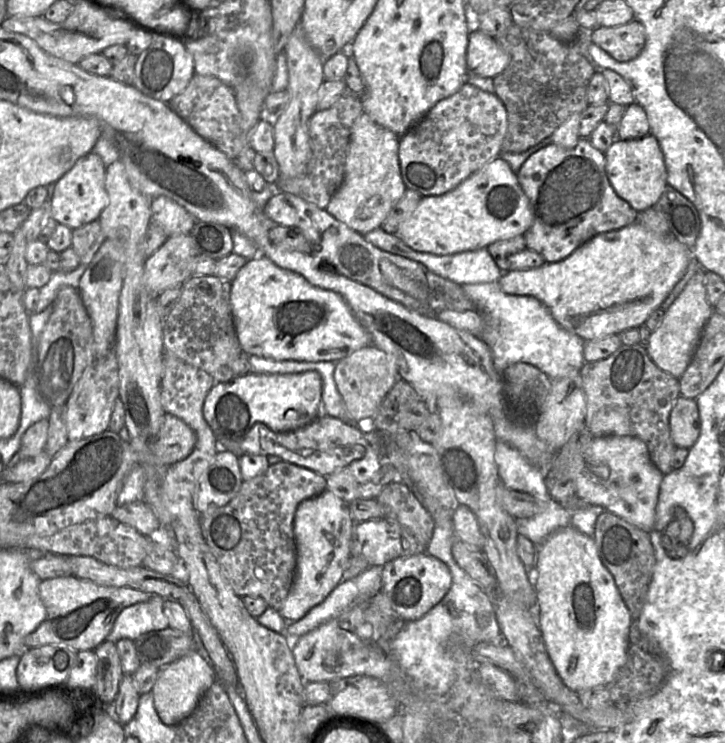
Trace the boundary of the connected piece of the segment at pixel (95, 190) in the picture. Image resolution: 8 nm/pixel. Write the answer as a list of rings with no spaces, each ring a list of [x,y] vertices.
[[[90,152],[78,159],[74,166],[58,181],[48,185],[50,217],[72,230],[97,220],[108,202],[105,169],[100,156]]]

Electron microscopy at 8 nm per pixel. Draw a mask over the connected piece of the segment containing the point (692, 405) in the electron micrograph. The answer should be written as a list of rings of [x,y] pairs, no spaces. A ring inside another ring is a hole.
[[[679,396],[669,417],[675,447],[690,449],[700,435],[700,416],[696,399]]]

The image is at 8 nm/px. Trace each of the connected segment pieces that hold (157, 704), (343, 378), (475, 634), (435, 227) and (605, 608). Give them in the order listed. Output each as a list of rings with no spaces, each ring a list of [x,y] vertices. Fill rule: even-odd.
[[[196,649],[161,667],[151,692],[155,710],[162,722],[169,726],[181,723],[195,710],[204,692],[216,680],[213,667]]]
[[[373,345],[357,350],[336,362],[334,371],[334,380],[337,390],[344,402],[348,416],[354,423],[365,421],[364,424],[367,424],[374,418],[385,396],[399,379],[401,378],[398,375],[394,361],[389,358],[385,352]]]
[[[451,519],[451,525],[449,526],[437,524],[435,525],[433,536],[426,547],[426,551],[428,554],[443,561],[449,567],[451,575],[452,575],[452,586],[450,590],[445,595],[445,597],[437,605],[435,605],[429,612],[427,612],[424,616],[422,616],[421,618],[417,620],[407,622],[403,626],[403,628],[400,630],[400,632],[389,642],[389,652],[392,654],[393,658],[397,662],[402,672],[407,676],[407,678],[412,682],[412,684],[415,687],[423,690],[428,695],[429,698],[441,698],[442,696],[447,696],[447,694],[450,692],[451,687],[455,683],[456,679],[460,677],[460,675],[462,674],[466,675],[467,673],[472,673],[474,672],[475,669],[478,669],[478,664],[480,664],[481,662],[475,661],[471,657],[470,652],[468,652],[466,649],[460,649],[461,647],[459,645],[472,645],[472,641],[478,642],[478,643],[482,643],[482,642],[494,643],[501,639],[501,631],[500,631],[500,627],[497,621],[497,616],[496,616],[494,606],[491,602],[491,599],[488,593],[476,581],[474,581],[465,570],[463,570],[458,565],[458,563],[455,561],[453,557],[452,543],[453,543],[454,535],[455,533],[454,533],[452,519]]]
[[[497,156],[454,189],[442,195],[421,197],[416,209],[399,225],[394,235],[415,251],[451,255],[487,248],[495,241],[524,235],[531,223],[530,203],[517,181],[517,175]]]
[[[569,526],[553,533],[537,547],[533,581],[538,603],[538,626],[555,670],[563,683],[576,692],[609,686],[626,662],[632,617],[614,577],[600,560],[594,538]]]

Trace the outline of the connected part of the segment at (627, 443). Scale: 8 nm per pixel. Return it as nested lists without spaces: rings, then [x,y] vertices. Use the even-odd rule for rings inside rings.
[[[634,436],[592,437],[573,453],[572,479],[576,496],[589,505],[606,509],[630,524],[651,532],[663,474],[650,458],[646,443]]]

